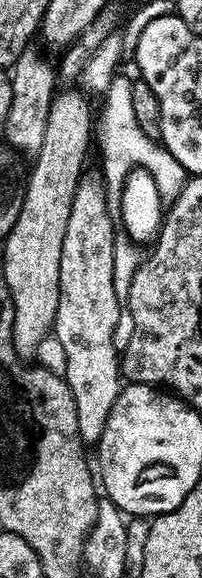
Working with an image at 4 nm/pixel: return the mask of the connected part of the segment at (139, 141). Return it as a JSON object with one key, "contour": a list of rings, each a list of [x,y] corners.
{"contour":[[[117,76],[103,97],[105,100],[104,112],[100,118],[102,126],[100,146],[104,152],[104,170],[108,174],[120,174],[119,176],[131,175],[134,168],[150,172],[150,176],[154,176],[154,184],[158,184],[161,199],[171,200],[180,194],[180,189],[186,181],[186,171],[159,141],[147,138],[142,128],[138,128],[138,120],[134,120],[134,107],[130,105],[132,83],[131,77]]]}

